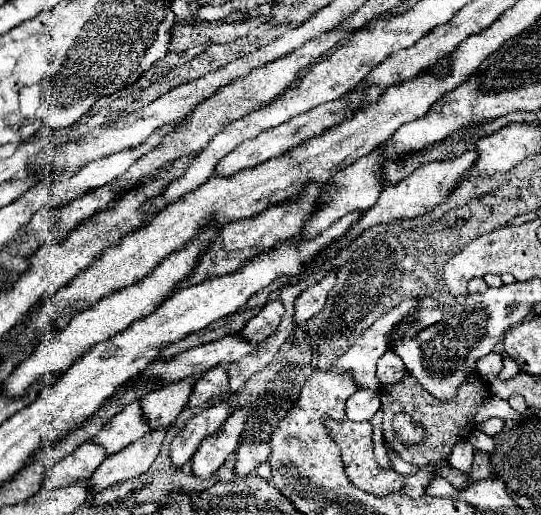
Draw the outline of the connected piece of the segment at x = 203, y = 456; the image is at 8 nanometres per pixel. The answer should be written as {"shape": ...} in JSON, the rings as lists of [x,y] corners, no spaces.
{"shape":[[[249,408],[235,410],[231,414],[231,418],[225,420],[225,424],[215,434],[211,434],[209,438],[205,438],[199,444],[197,452],[191,458],[195,476],[211,478],[215,474],[215,470],[219,466],[223,466],[225,458],[235,452],[239,438],[245,432],[245,424],[247,424],[249,416],[251,416]]]}

